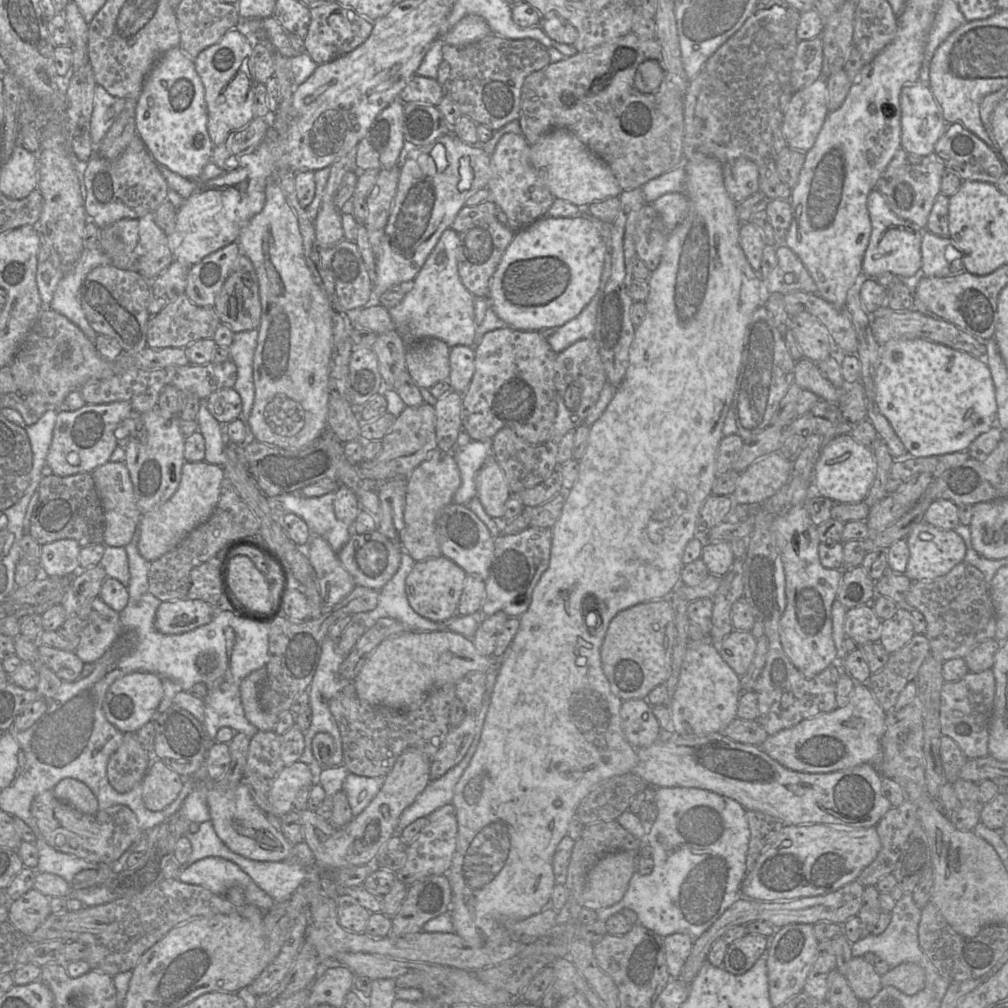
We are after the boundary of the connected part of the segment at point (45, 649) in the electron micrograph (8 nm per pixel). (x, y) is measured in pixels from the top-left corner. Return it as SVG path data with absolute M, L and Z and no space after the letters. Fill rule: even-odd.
M38 644L38 653L44 664L64 682L73 682L81 674L84 663L75 652Z

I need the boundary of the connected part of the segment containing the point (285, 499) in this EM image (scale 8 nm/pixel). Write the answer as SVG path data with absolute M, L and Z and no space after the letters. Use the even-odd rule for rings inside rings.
M292 492L269 499L283 512L292 513L302 519L312 535L323 538L337 554L353 533L352 528L336 519L333 509L334 495L334 492L330 492L319 497L306 498L300 492Z

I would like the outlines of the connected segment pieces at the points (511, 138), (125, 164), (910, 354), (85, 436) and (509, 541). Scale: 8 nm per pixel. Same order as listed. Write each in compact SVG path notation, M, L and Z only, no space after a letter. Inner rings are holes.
M506 133L490 156L490 178L486 188L490 192L490 199L505 213L513 231L548 216L548 210L555 200L530 163L529 153L530 145L522 134Z
M139 136L134 137L124 153L115 161L102 157L95 147L84 172L84 183L87 216L101 229L123 218L140 219L150 212L155 212L167 200L169 190L156 161Z
M893 339L881 345L876 379L876 402L913 458L967 451L981 434L997 425L995 386L985 359L973 357L926 339Z
M117 401L117 402L103 403L103 404L87 404L86 403L84 406L74 411L59 411L57 414L55 426L53 429L52 442L51 442L51 445L49 447L49 450L46 456L46 465L51 468L53 475L65 477L65 476L75 475L77 473L92 473L94 469L110 461L110 456L112 452L114 451L114 449L116 448L116 446L118 445L116 438L114 436L114 430L117 424L120 422L120 420L124 418L128 413L130 413L131 410L132 410L132 407L129 402Z
M528 527L513 535L494 538L494 557L486 578L486 597L481 607L483 616L488 617L502 611L509 618L519 618L531 603L534 588L549 566L552 543L550 528Z

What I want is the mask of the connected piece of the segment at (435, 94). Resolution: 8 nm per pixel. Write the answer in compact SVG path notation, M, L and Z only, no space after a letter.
M416 74L400 92L399 100L403 103L423 103L437 107L444 96L444 87L436 79Z

